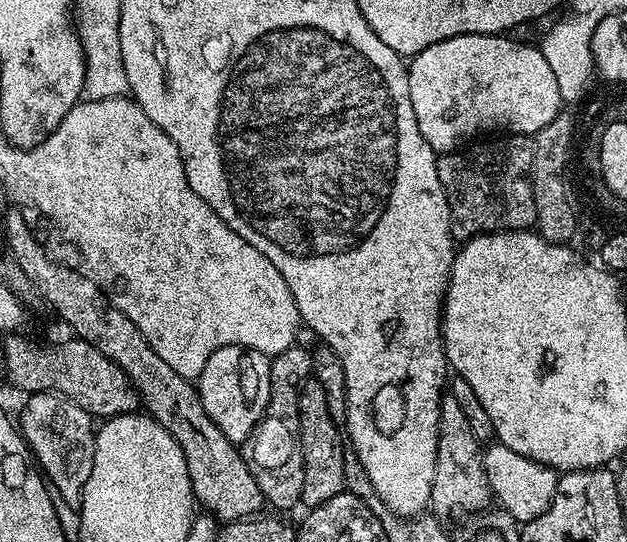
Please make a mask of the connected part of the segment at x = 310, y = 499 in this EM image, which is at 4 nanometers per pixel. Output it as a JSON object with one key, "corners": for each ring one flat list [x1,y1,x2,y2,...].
{"corners":[[315,376,309,378,300,390,300,396,298,398,300,447,304,453,304,471,306,472,306,480,302,480,302,496,300,497,300,501,308,508,326,504,326,500,334,500,334,496,343,494,346,490,344,481,350,472,349,459,344,459,344,450,346,454,346,438,342,433,341,423,333,420,332,411,330,404,326,404,326,392,322,388,322,384]]}

